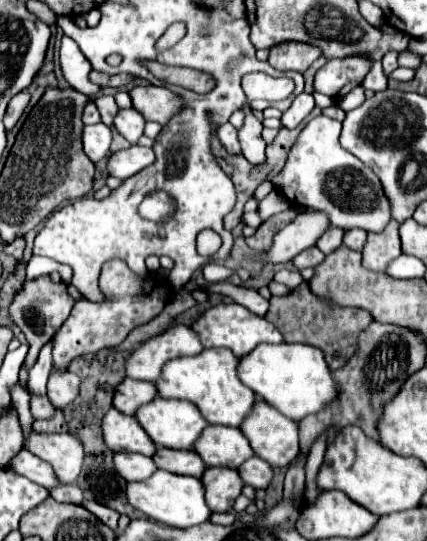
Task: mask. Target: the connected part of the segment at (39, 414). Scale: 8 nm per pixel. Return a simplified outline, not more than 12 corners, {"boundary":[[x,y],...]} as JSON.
{"boundary":[[30,394],[34,418],[50,418],[52,404],[46,396]]}

